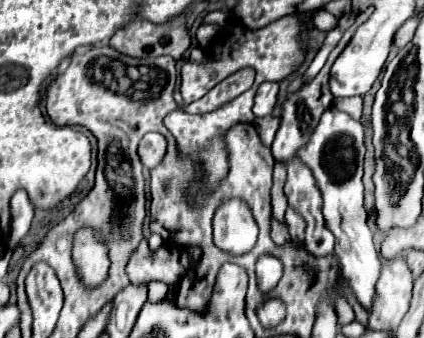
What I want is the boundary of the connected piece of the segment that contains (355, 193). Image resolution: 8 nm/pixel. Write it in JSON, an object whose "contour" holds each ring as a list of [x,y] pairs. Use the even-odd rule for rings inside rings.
{"contour":[[[329,107],[321,115],[317,131],[313,131],[309,143],[297,151],[297,159],[301,159],[313,171],[317,189],[323,195],[323,215],[327,229],[337,239],[335,255],[341,261],[343,277],[349,281],[357,301],[363,307],[369,307],[375,297],[375,283],[379,279],[381,261],[373,245],[373,233],[367,227],[367,211],[363,207],[363,157],[363,125],[335,107]]]}

